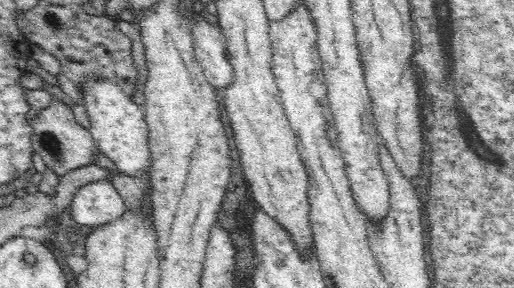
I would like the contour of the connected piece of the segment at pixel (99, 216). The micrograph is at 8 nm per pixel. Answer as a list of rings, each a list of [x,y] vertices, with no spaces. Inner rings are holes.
[[[108,179],[81,187],[70,203],[72,215],[82,226],[96,228],[116,221],[126,210],[122,196]]]

